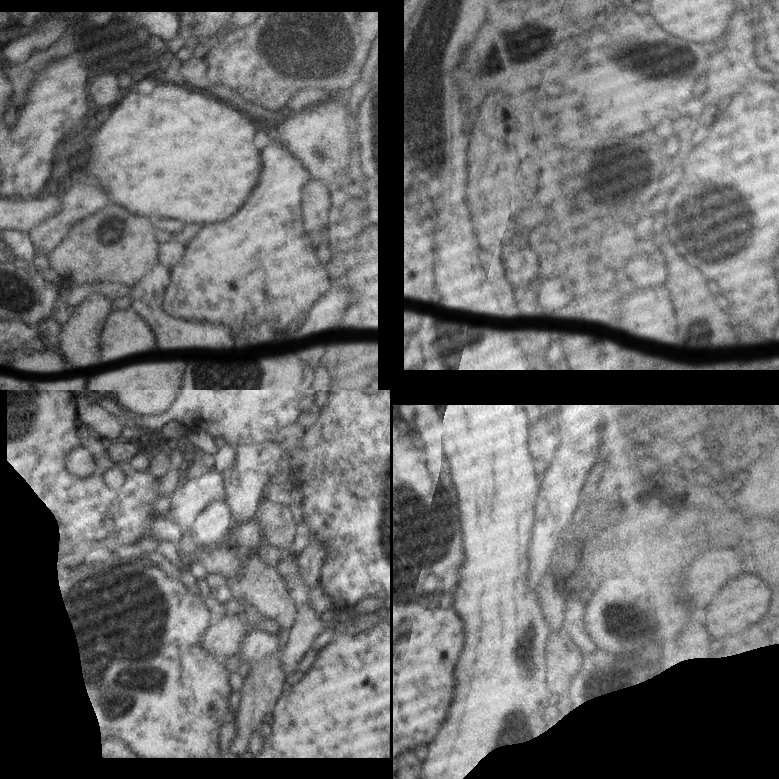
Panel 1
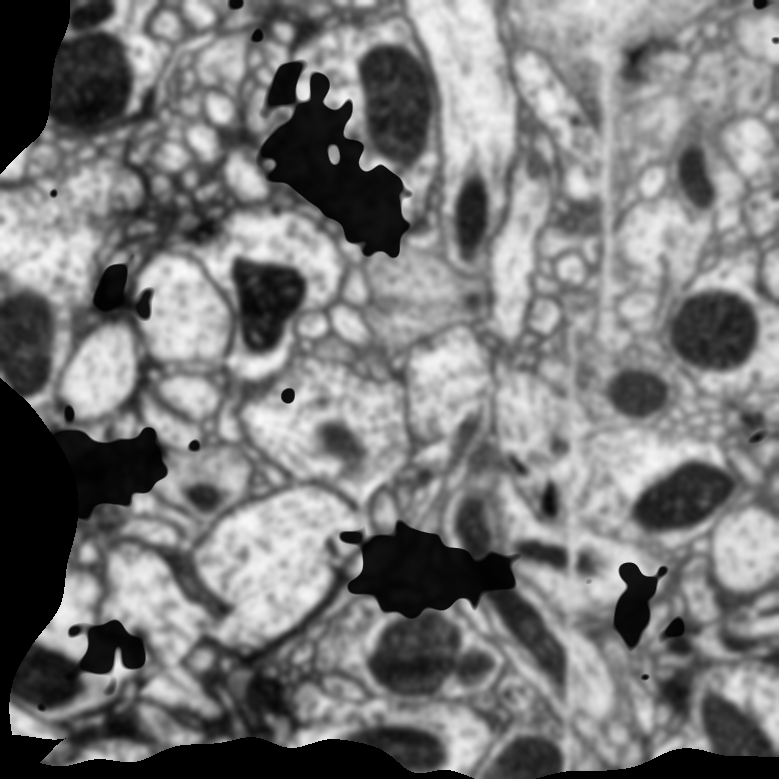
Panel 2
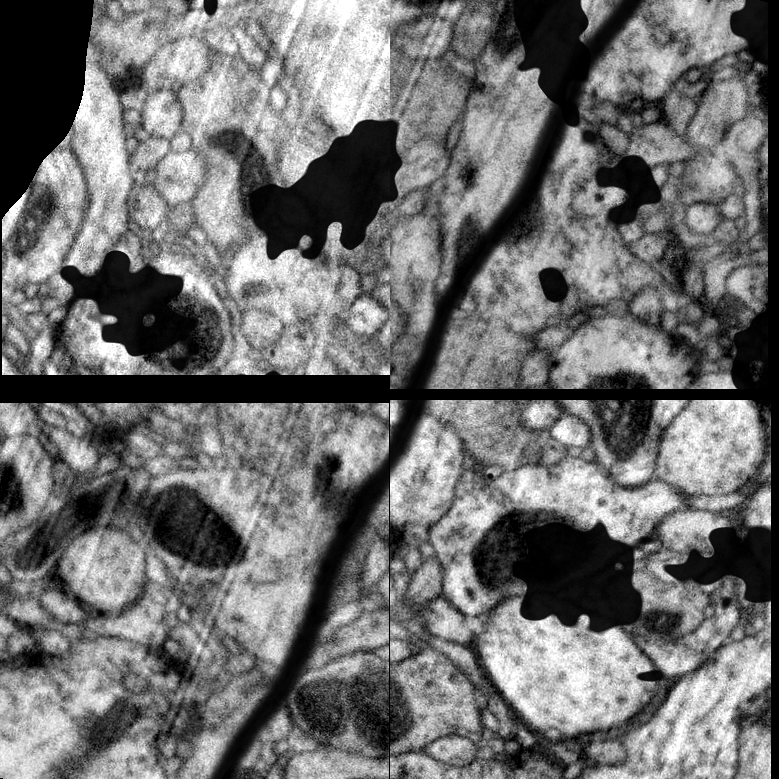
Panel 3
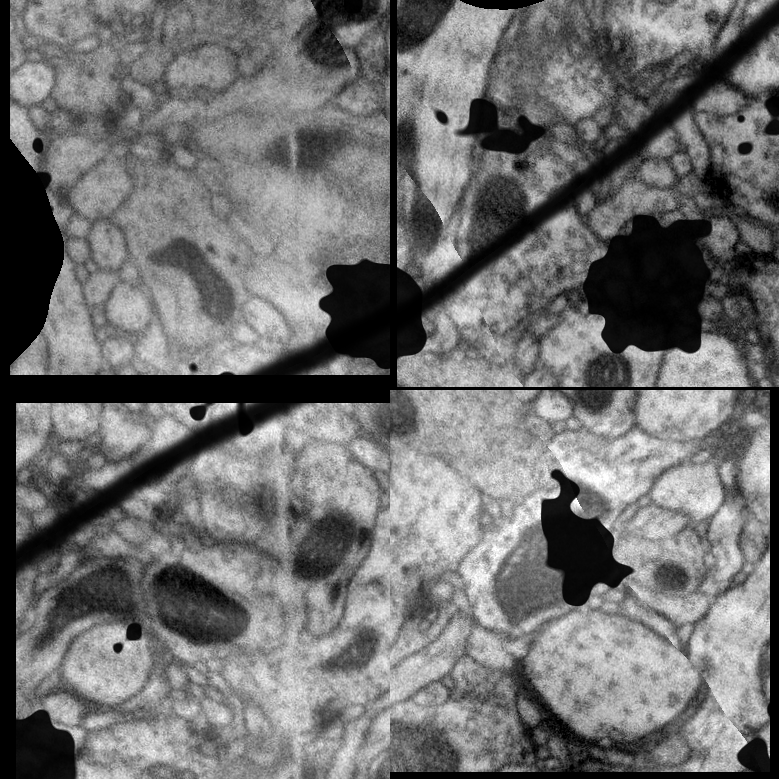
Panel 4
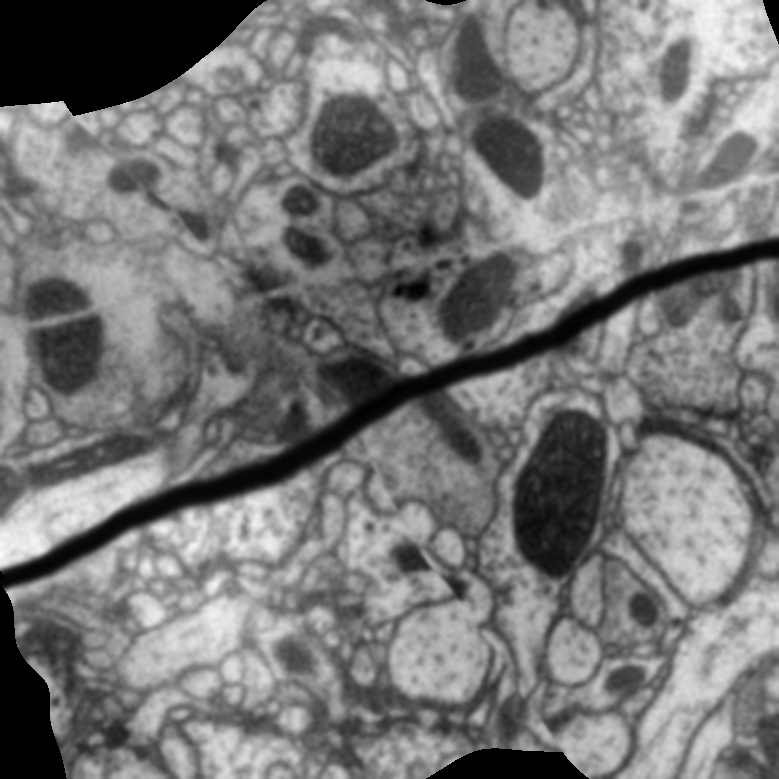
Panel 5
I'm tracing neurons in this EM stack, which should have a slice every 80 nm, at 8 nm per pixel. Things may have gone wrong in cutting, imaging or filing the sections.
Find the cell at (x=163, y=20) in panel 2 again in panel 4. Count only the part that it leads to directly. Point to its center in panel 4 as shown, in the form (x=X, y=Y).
(x=720, y=96)

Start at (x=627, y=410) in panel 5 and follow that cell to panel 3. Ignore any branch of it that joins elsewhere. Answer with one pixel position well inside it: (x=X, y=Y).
(x=444, y=620)

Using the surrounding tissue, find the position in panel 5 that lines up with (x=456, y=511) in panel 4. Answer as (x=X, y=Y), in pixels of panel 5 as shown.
(x=481, y=394)

